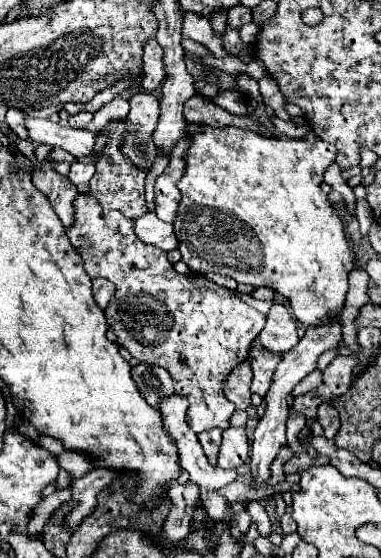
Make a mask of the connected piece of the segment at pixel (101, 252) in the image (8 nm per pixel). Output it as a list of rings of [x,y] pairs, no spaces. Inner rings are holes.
[[[77,195],[73,207],[75,225],[67,229],[67,237],[71,239],[75,251],[81,255],[87,275],[91,279],[103,277],[111,281],[117,289],[109,305],[103,309],[109,321],[107,337],[125,347],[141,363],[159,365],[169,371],[171,379],[175,381],[175,393],[185,395],[189,401],[187,419],[195,433],[215,427],[227,429],[235,405],[223,397],[223,381],[227,379],[231,369],[247,359],[251,343],[257,339],[265,325],[265,315],[243,303],[239,297],[235,297],[233,291],[219,287],[203,275],[179,275],[167,261],[167,253],[137,239],[133,231],[133,219],[127,219],[119,211],[105,211],[93,195]]]

